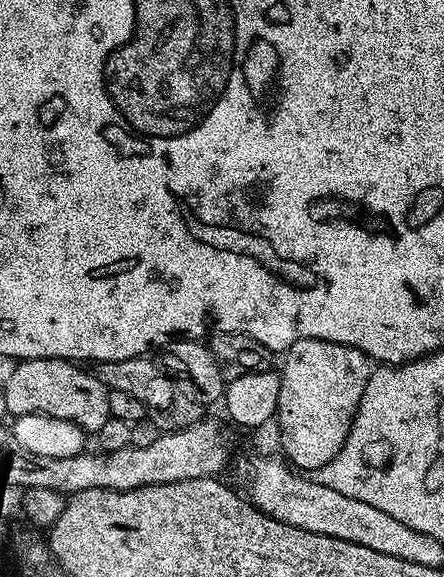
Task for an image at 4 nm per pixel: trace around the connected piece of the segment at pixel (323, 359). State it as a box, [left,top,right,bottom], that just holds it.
[275,339,371,471]

